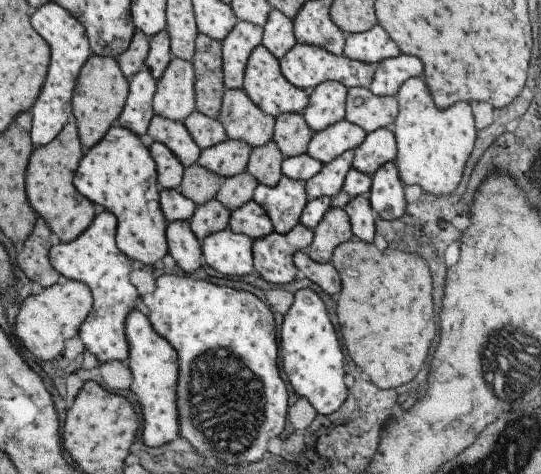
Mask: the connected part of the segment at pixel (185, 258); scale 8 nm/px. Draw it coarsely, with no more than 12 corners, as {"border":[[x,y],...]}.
{"border":[[188,221],[166,226],[168,254],[185,272],[202,262]]}

